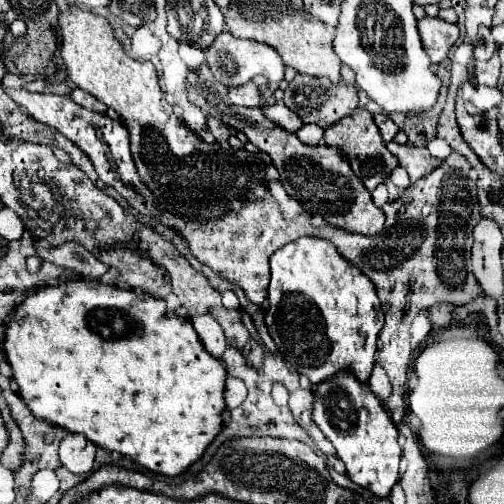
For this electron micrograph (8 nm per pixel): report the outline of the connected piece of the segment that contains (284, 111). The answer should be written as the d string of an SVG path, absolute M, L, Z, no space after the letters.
M276 102L274 106L264 106L266 116L270 116L270 120L274 120L280 128L288 130L288 132L296 132L300 126L304 126L302 118L294 112L290 112L284 102Z

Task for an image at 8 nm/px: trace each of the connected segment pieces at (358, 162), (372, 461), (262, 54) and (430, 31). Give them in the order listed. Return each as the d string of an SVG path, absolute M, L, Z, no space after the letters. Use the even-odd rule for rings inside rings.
M356 108L350 116L338 120L338 124L332 124L330 128L326 128L324 132L324 140L328 146L338 146L346 152L348 162L354 170L354 174L362 180L362 184L372 192L378 184L382 184L390 172L398 166L398 160L390 154L390 150L386 148L378 126L374 124L372 114L366 108Z
M342 372L340 376L318 384L318 394L314 396L314 422L334 444L338 458L346 464L348 478L378 498L386 498L392 486L398 482L402 448L398 444L396 426L392 424L386 408L370 392L370 388L358 382L350 372ZM338 394L346 394L350 406L336 406Z
M222 32L218 36L218 40L214 40L206 48L206 62L208 62L208 68L212 70L212 74L228 88L242 86L242 84L250 82L254 76L266 76L270 82L278 84L284 80L284 70L286 70L286 66L282 64L282 58L278 56L278 52L274 52L274 48L270 48L268 44L262 44L262 42L234 38L230 32Z
M424 16L422 20L418 20L418 30L424 50L434 64L440 64L448 56L450 48L454 46L460 34L458 24L450 24L438 16L436 18ZM448 38L450 38L450 48L448 48Z

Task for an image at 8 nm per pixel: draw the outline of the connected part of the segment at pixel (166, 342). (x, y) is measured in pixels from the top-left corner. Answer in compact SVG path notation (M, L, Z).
M68 280L60 286L48 286L32 292L18 308L16 316L10 318L6 324L6 340L4 350L10 360L10 366L14 370L14 380L18 382L18 392L24 398L26 406L34 412L34 416L42 416L42 420L50 420L68 432L84 434L90 442L94 442L100 448L122 452L130 456L140 466L162 474L162 476L180 476L186 472L196 460L202 458L210 442L216 434L222 430L222 412L226 410L224 404L224 386L226 386L226 368L220 360L216 360L212 354L206 352L206 348L200 344L196 330L192 328L192 322L188 318L180 318L174 312L166 310L164 300L148 296L148 294L136 294L134 290L122 290L118 286L108 286L94 280Z

